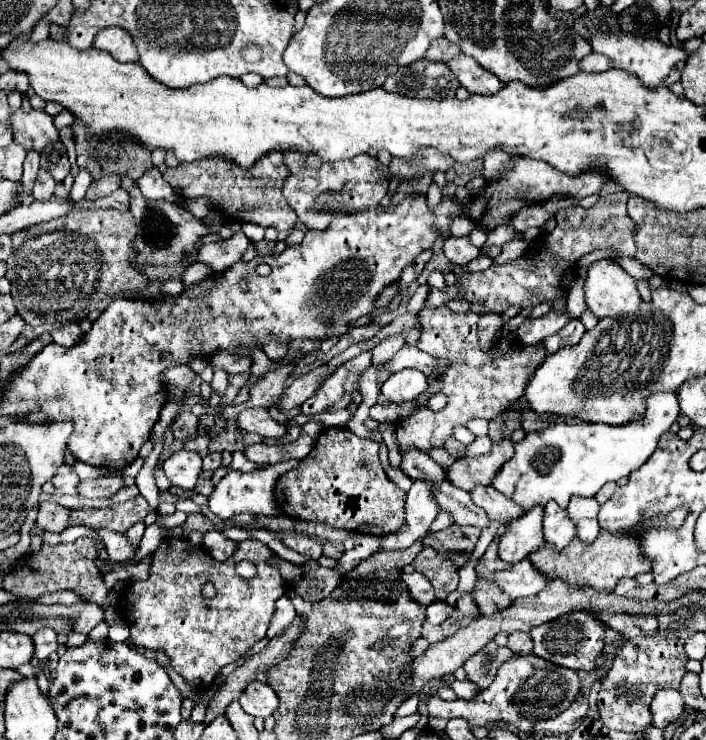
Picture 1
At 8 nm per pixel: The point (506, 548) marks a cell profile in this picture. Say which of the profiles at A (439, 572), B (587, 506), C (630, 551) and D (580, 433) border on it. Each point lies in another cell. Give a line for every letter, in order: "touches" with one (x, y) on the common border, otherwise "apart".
A: apart
B: apart
C: touches (536, 549)
D: touches (534, 505)

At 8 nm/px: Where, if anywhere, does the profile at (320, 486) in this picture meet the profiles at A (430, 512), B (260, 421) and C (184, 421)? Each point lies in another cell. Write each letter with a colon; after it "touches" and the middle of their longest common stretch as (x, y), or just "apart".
A: touches (403, 517)
B: apart
C: apart

